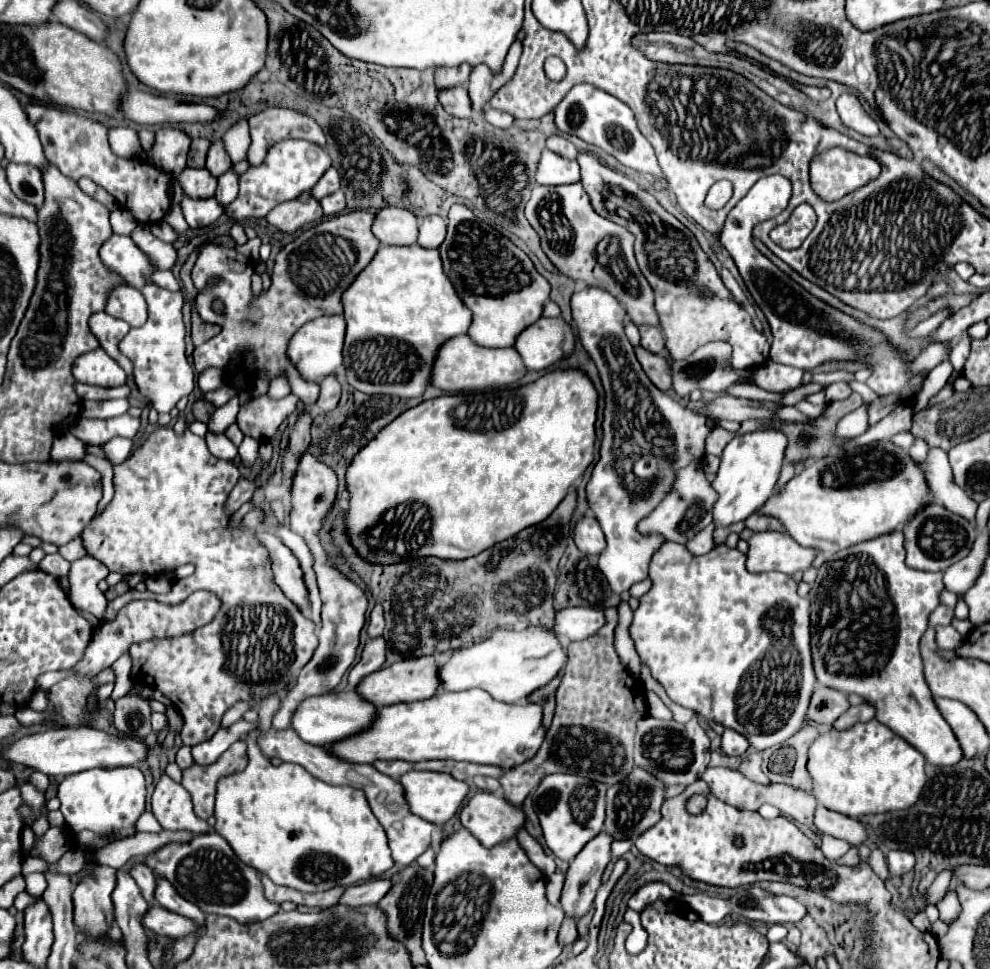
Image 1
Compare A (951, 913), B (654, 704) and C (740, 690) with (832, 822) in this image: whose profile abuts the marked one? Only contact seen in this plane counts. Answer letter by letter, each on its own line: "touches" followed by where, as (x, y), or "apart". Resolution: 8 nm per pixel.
A: apart
B: apart
C: apart

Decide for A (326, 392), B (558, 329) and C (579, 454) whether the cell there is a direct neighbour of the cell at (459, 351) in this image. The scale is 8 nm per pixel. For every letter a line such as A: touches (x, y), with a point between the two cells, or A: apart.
A: apart
B: touches (520, 357)
C: touches (478, 391)

